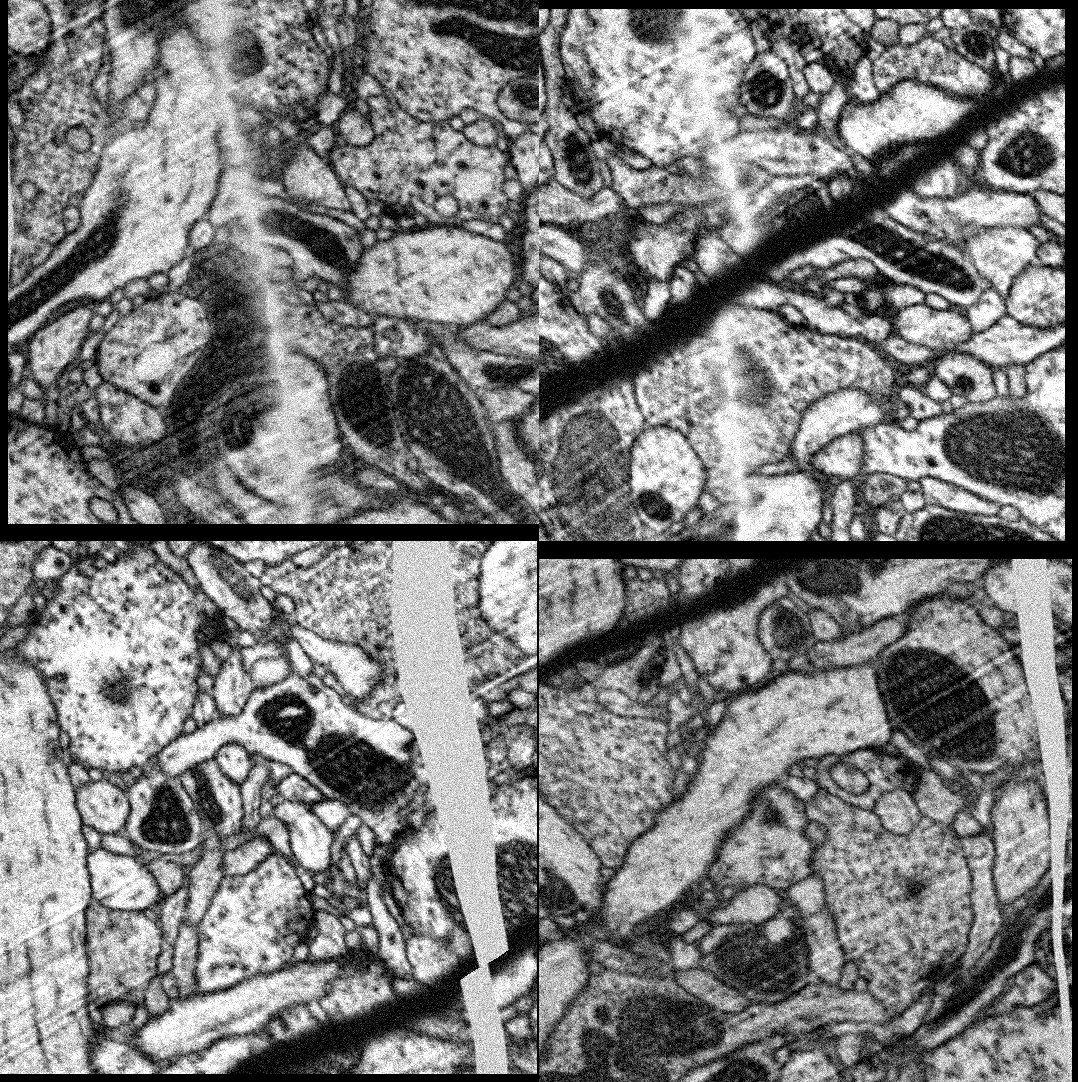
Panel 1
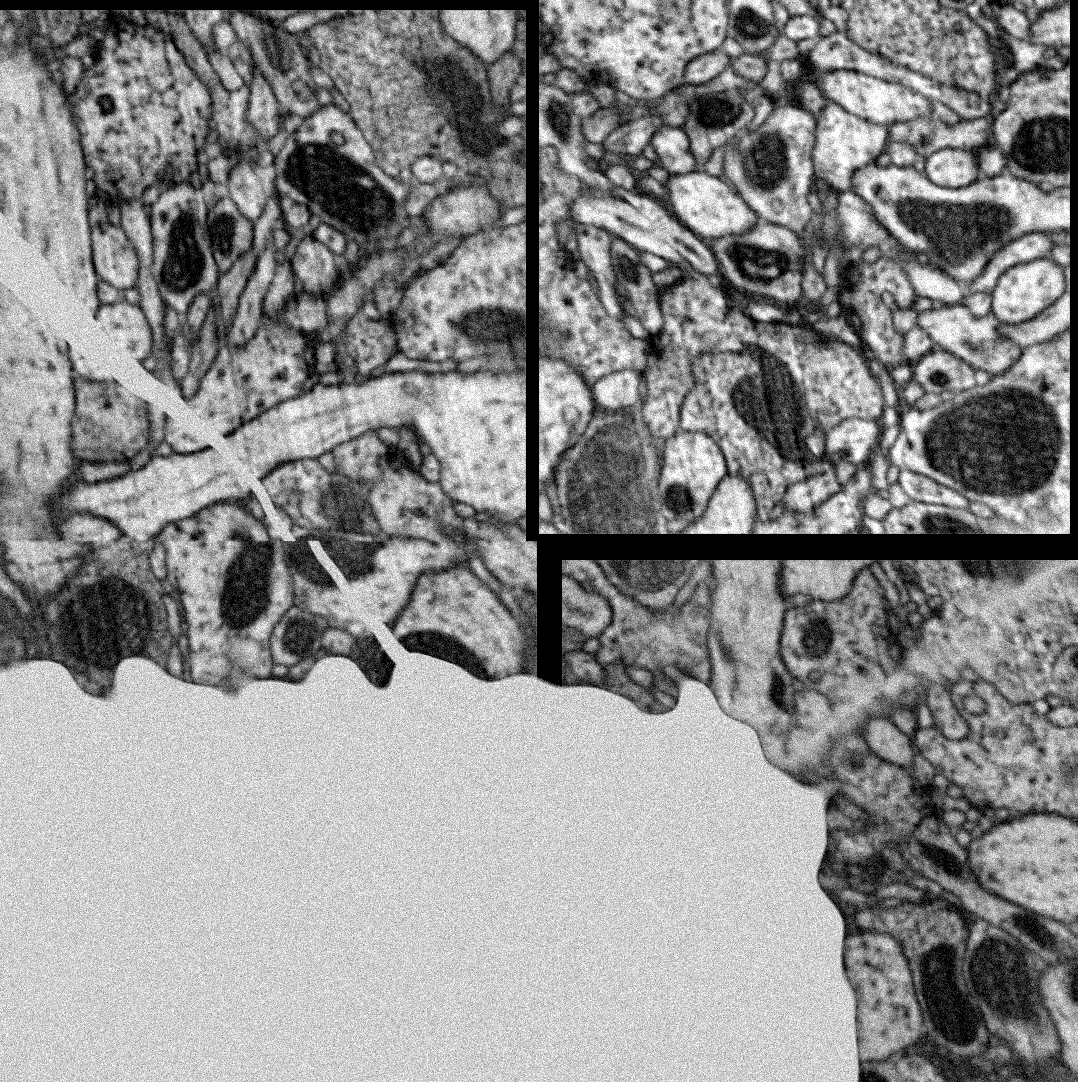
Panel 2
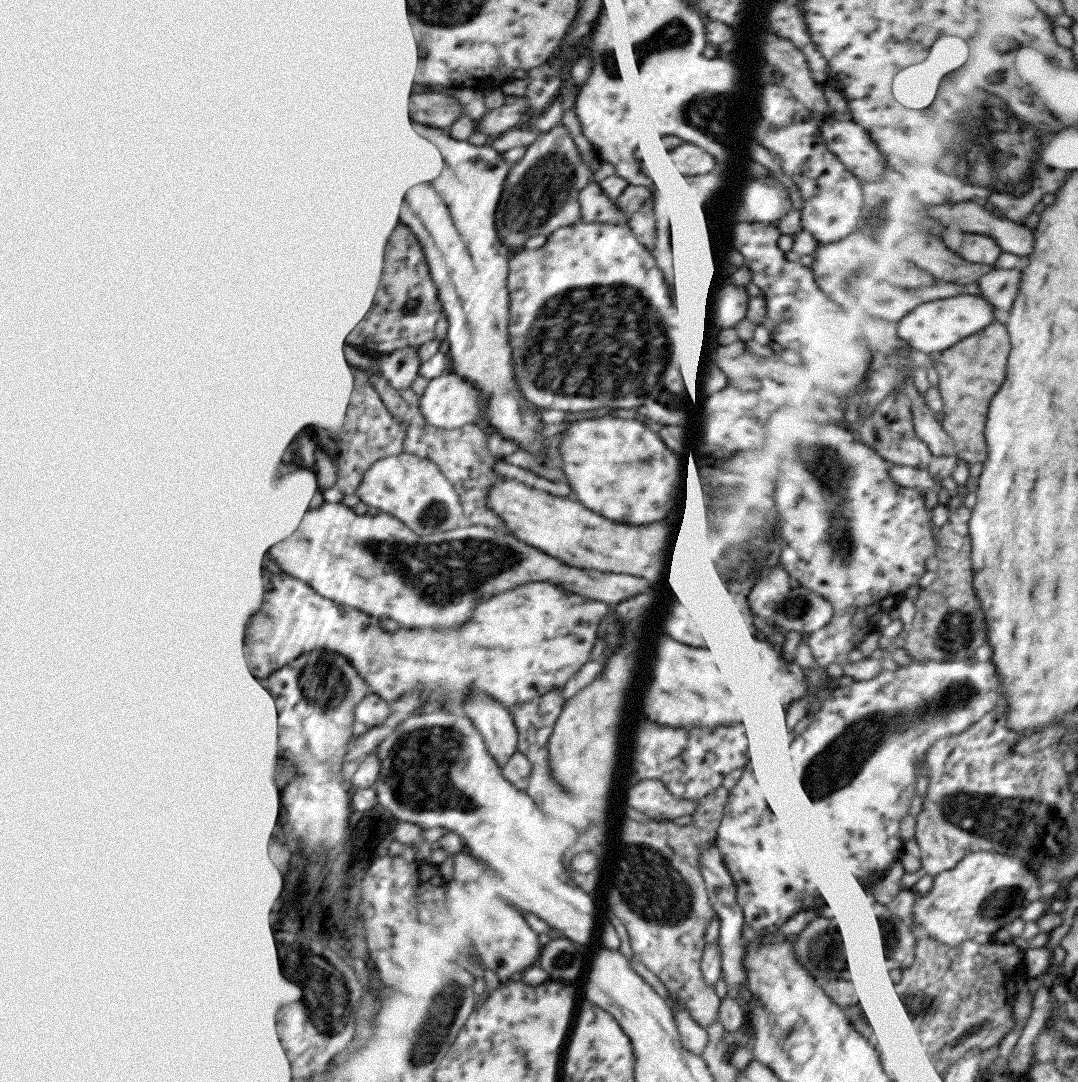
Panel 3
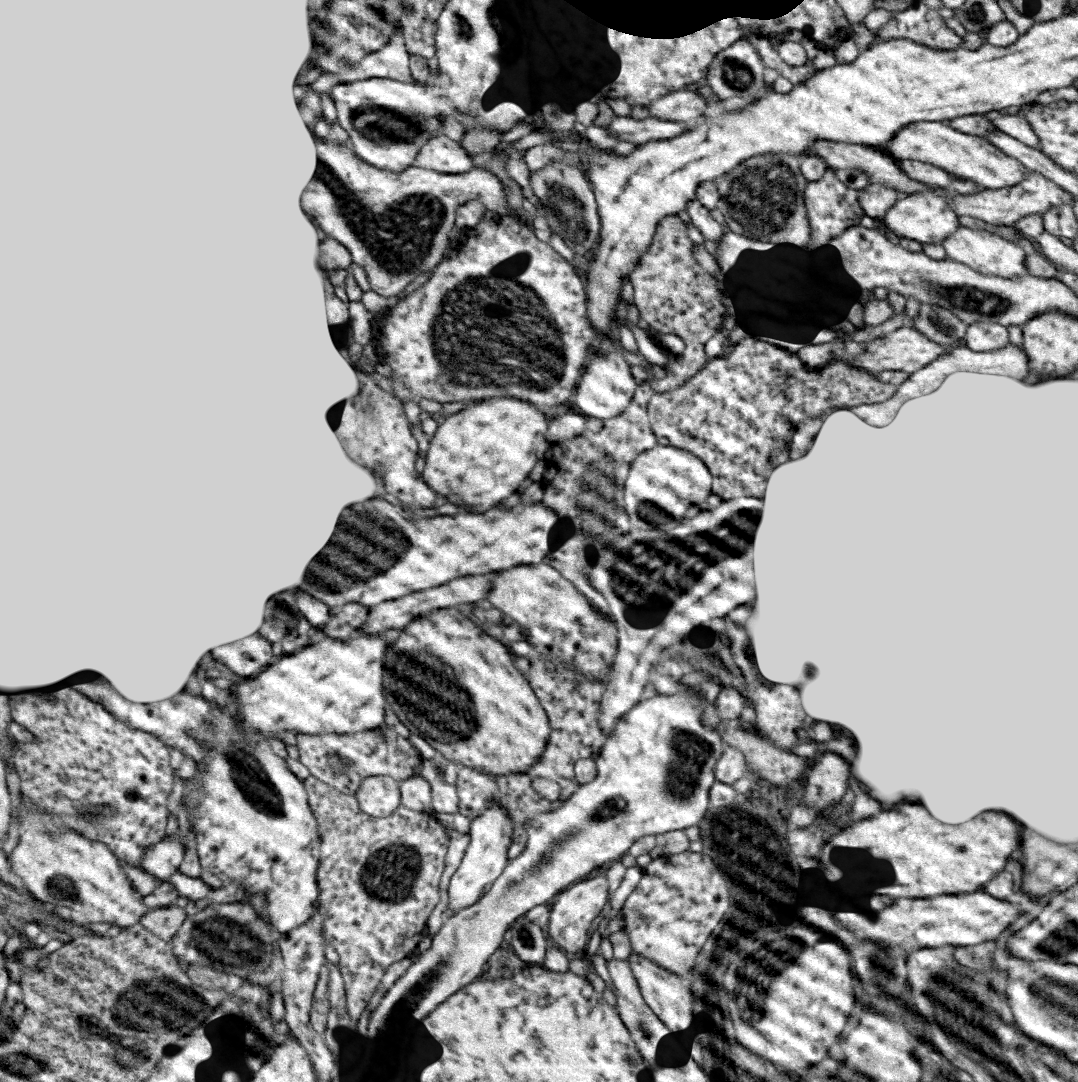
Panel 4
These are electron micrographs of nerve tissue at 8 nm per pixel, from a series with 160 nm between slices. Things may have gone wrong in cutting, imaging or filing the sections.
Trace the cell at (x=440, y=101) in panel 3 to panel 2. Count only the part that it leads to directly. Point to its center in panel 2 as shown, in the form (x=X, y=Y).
(x=706, y=67)

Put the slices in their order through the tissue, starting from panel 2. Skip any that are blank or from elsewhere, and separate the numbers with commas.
2, 1, 4, 3

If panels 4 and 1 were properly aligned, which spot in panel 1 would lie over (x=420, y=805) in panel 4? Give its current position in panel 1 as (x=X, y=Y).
(x=937, y=822)

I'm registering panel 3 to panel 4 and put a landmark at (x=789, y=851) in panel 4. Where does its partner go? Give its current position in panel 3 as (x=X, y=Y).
(x=284, y=851)

